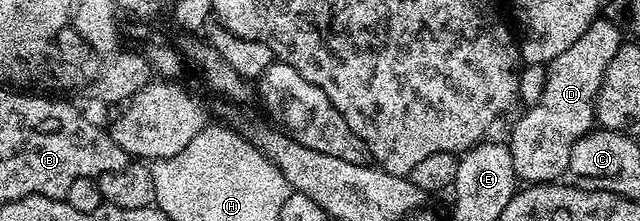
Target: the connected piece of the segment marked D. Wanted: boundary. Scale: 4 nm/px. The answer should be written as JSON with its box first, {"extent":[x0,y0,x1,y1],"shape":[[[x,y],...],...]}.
{"extent":[512,18,622,182],"shape":[[[597,18],[547,69],[540,100],[512,128],[512,165],[524,182],[556,182],[568,172],[568,160],[574,146],[596,124],[596,99],[606,70],[622,43],[620,28],[612,20]]]}

